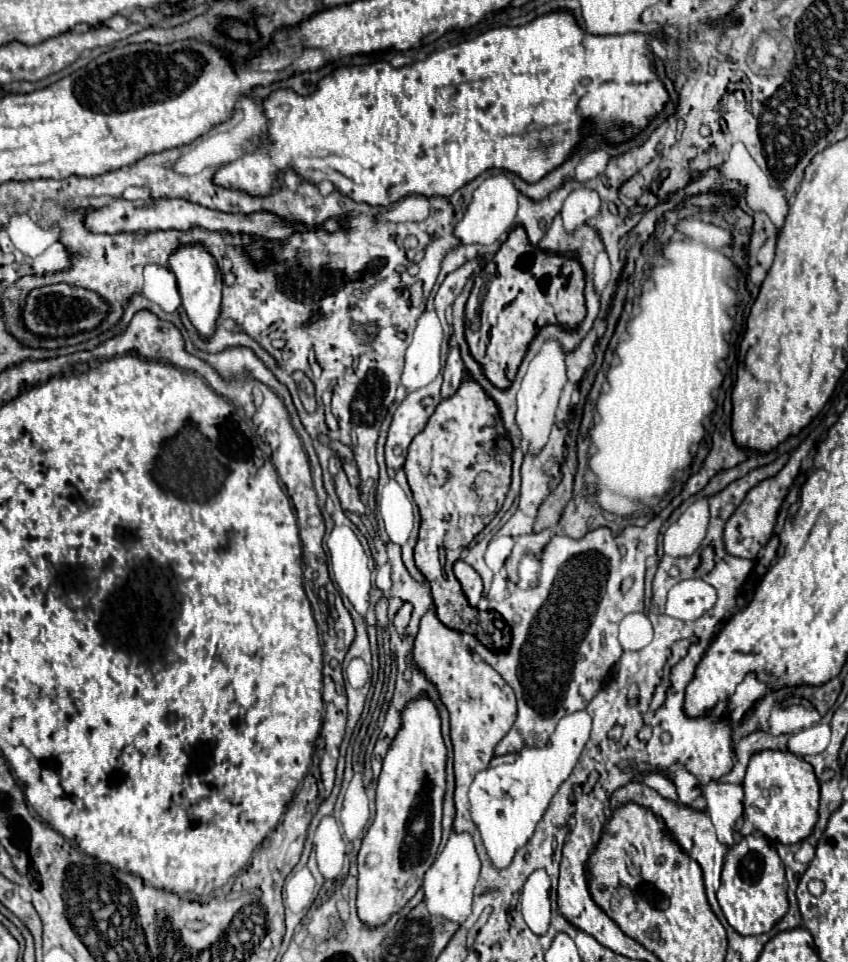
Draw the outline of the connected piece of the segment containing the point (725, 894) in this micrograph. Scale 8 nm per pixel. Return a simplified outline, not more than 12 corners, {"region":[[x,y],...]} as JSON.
{"region":[[765,836],[727,852],[717,900],[739,934],[787,914],[785,868]]}

